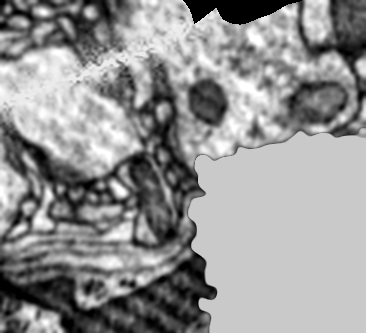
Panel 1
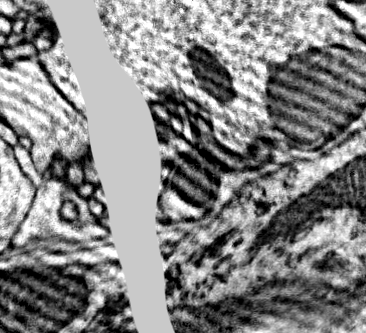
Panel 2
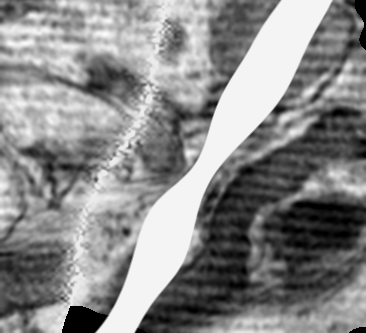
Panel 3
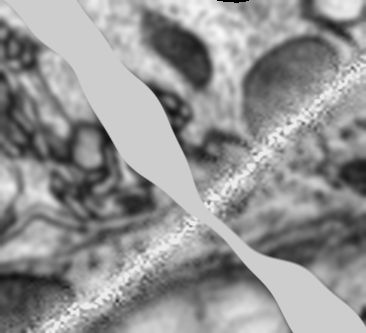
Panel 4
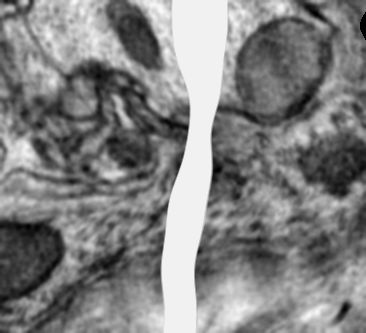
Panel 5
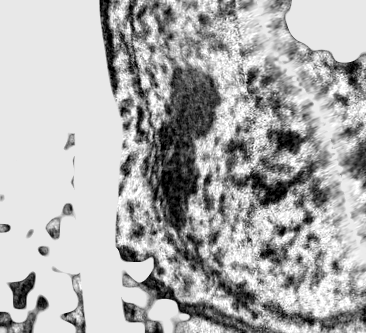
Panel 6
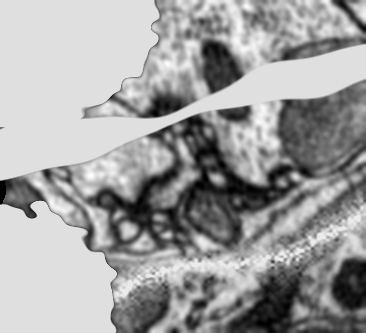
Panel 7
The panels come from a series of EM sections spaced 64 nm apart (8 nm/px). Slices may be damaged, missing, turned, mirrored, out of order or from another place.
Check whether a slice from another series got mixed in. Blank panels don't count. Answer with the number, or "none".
6

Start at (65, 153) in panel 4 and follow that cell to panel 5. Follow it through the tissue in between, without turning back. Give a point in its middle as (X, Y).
(34, 115)

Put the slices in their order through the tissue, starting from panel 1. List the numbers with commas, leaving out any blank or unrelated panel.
1, 3, 7, 2, 5, 4

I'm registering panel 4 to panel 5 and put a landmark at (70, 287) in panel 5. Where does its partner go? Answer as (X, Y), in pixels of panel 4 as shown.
(95, 322)

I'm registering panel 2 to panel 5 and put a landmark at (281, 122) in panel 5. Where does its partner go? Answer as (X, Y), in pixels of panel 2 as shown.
(318, 147)

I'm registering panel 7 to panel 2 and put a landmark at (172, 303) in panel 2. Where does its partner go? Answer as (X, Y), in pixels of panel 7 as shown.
(220, 308)

